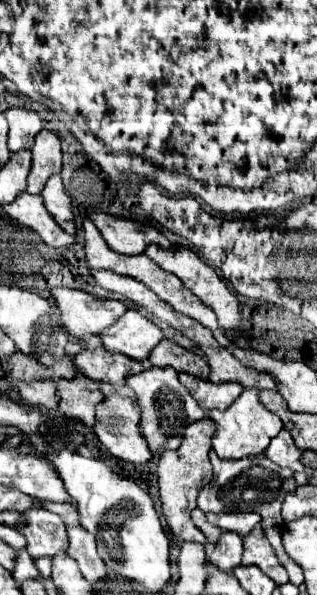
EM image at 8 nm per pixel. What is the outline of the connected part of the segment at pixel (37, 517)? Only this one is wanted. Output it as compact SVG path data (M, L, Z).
M28 509L24 511L24 517L28 519L28 525L20 529L20 533L28 539L26 551L34 559L66 553L68 533L62 517L46 509Z

